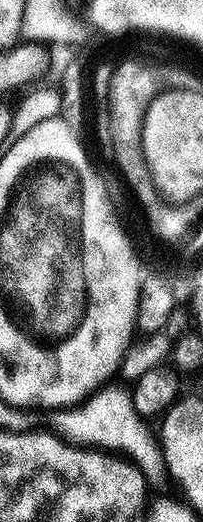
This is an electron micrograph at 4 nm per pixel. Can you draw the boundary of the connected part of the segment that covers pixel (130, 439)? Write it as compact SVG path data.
M106 384L80 404L67 408L73 422L74 440L99 449L112 451L131 460L150 484L166 478L167 463L158 436L148 426L148 420L135 409L133 394L126 387Z

